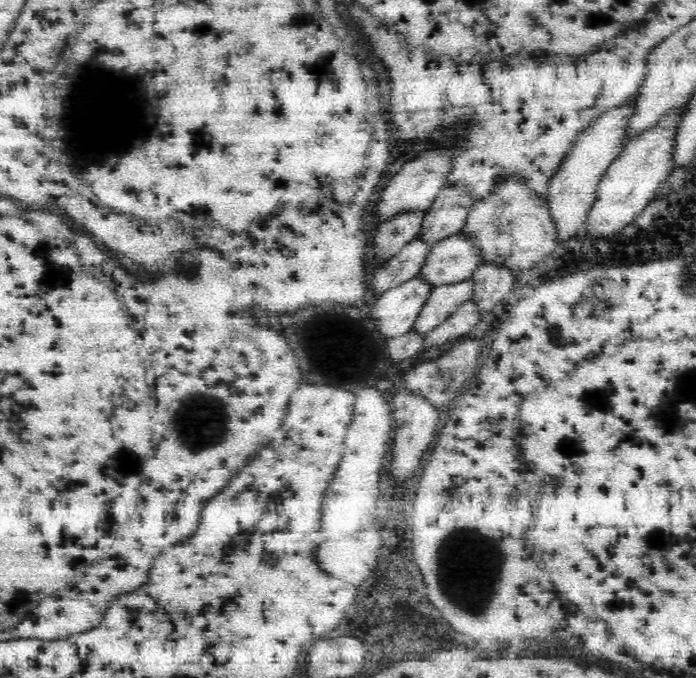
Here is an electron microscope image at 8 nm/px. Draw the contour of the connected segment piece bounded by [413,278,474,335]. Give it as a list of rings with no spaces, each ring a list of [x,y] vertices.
[[[472,278],[458,282],[458,284],[442,284],[442,286],[433,288],[415,320],[413,329],[426,335],[436,326],[440,326],[450,314],[456,312],[460,304],[464,304],[466,300],[471,300],[473,288]]]

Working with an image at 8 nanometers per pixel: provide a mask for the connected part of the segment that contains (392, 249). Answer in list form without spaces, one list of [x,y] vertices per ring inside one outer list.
[[[402,212],[394,218],[380,221],[373,240],[374,254],[378,259],[386,261],[393,258],[408,242],[417,238],[424,217],[424,212]]]

